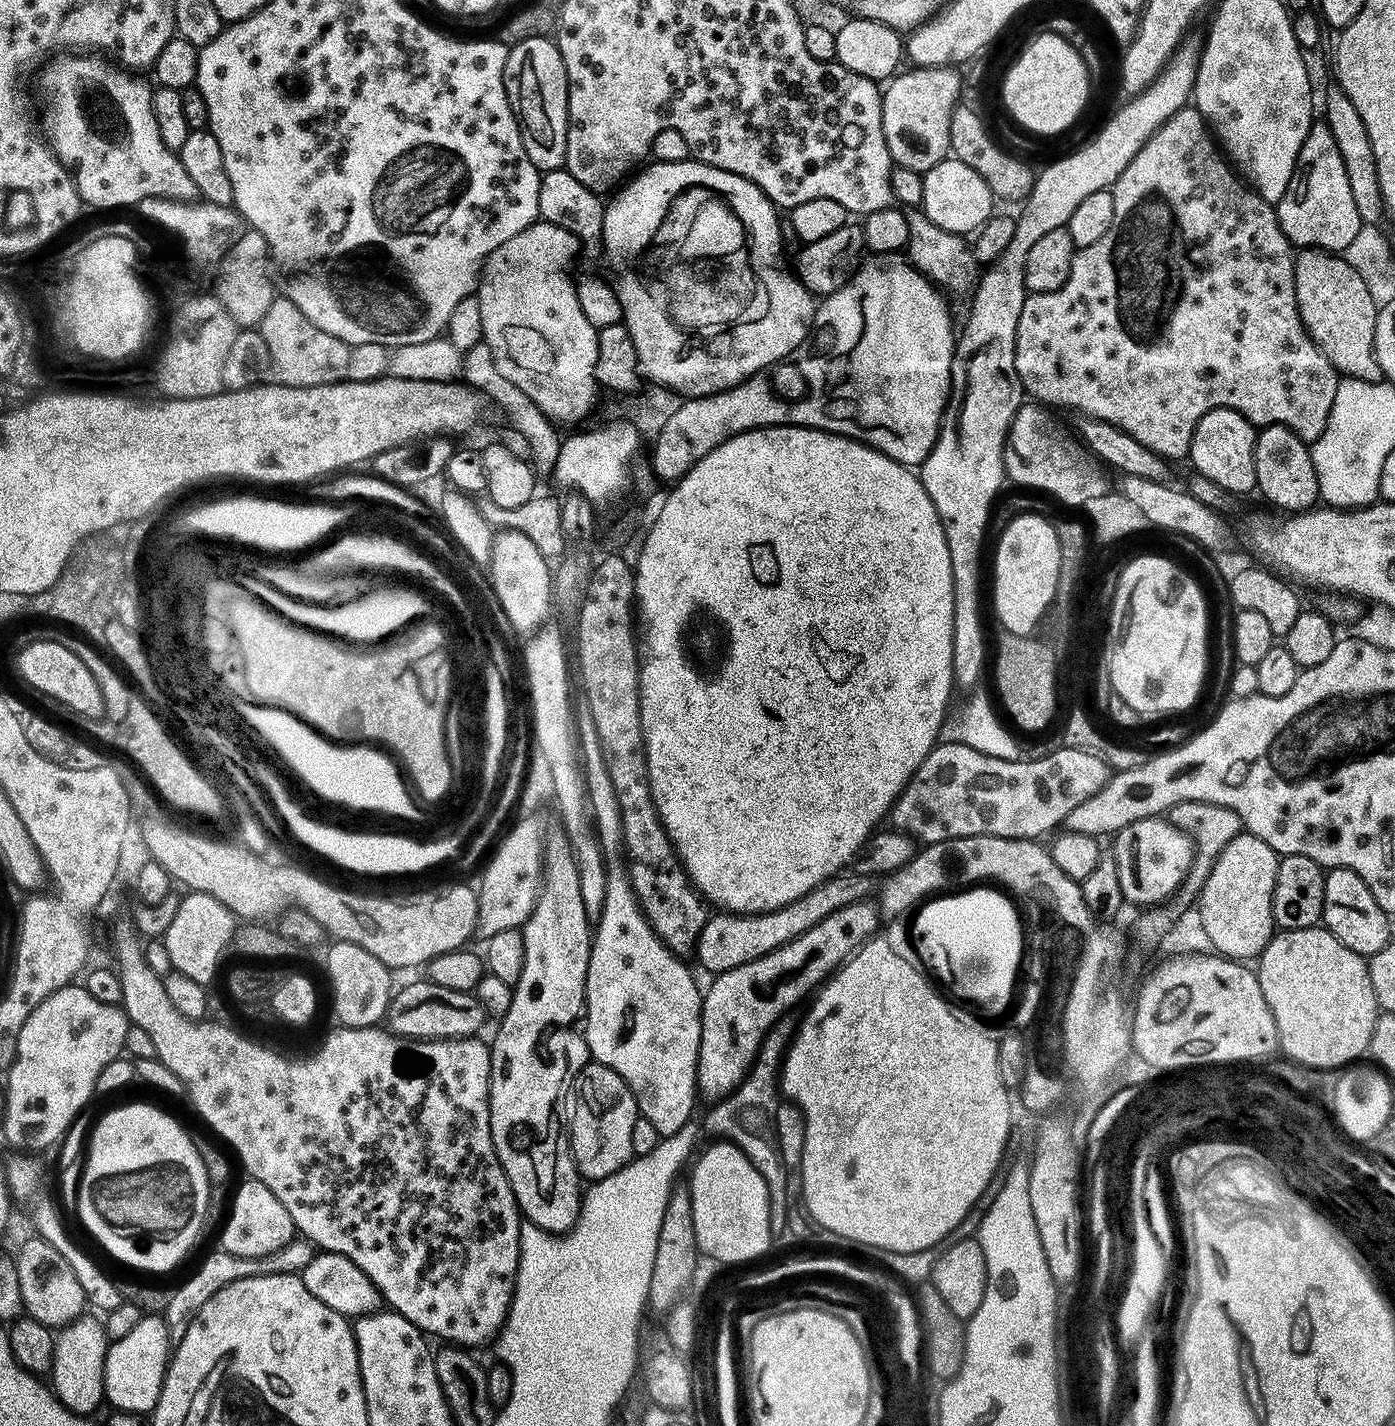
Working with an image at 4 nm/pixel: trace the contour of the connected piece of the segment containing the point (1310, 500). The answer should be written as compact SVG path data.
M1266 424L1257 431L1254 470L1258 492L1261 492L1274 507L1285 508L1285 513L1309 511L1320 500L1318 474L1314 474L1314 462L1309 445L1284 424Z

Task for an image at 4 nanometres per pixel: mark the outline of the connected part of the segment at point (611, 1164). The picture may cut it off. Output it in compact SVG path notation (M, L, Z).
M589 1062L576 1075L570 1089L569 1146L579 1175L595 1182L622 1170L633 1160L630 1141L638 1113L634 1094L626 1082L605 1064Z

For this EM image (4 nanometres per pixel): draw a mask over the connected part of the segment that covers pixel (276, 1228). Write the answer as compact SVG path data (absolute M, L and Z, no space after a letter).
M251 1178L239 1186L233 1193L230 1207L223 1223L221 1249L235 1257L248 1257L254 1260L276 1253L295 1239L296 1231L293 1219L287 1213L285 1206L262 1182Z

